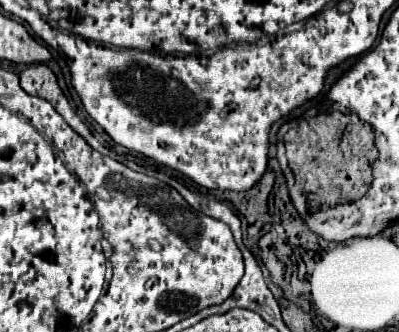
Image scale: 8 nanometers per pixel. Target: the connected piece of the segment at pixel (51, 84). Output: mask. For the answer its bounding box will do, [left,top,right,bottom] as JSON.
[21,64,83,136]

